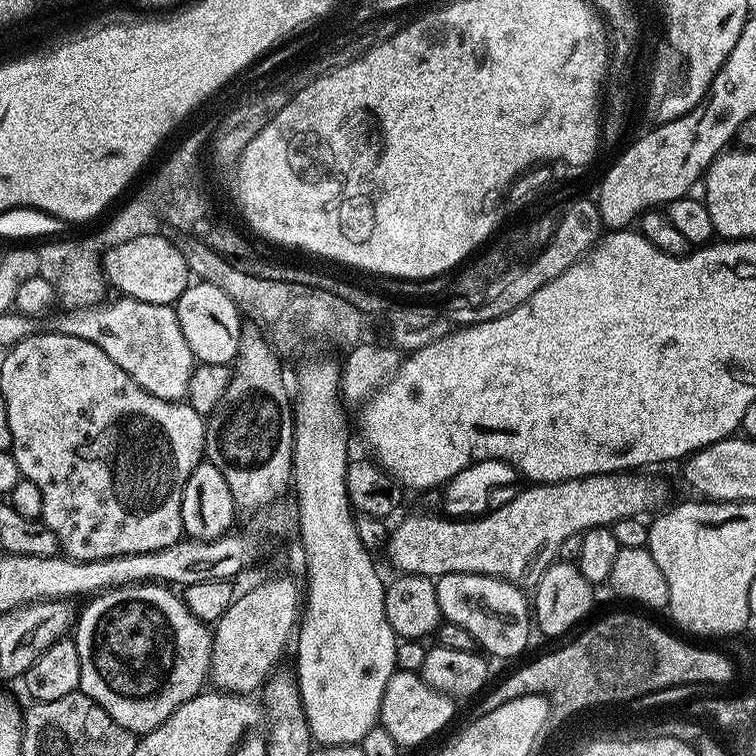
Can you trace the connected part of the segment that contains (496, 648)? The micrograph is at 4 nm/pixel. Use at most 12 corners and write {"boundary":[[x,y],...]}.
{"boundary":[[469,572],[441,576],[441,617],[489,657],[527,646],[521,589]]}

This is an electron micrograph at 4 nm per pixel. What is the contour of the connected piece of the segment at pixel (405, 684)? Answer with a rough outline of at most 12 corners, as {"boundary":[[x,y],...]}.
{"boundary":[[419,672],[392,673],[379,727],[401,749],[452,720],[453,697]]}

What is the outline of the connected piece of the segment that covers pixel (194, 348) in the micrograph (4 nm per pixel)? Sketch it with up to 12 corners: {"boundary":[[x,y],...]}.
{"boundary":[[189,283],[174,305],[202,364],[231,365],[241,309],[218,286]]}

